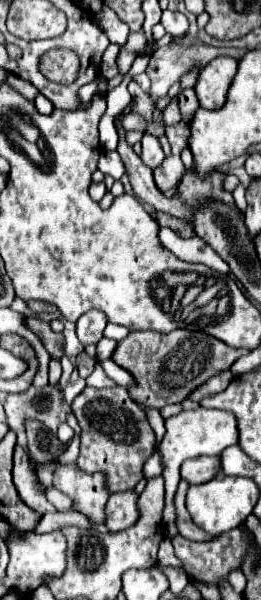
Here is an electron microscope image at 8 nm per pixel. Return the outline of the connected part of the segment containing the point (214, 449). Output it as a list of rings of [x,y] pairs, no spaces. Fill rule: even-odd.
[[[196,408],[188,412],[180,412],[166,420],[166,436],[160,444],[160,454],[164,456],[164,480],[166,480],[166,496],[164,496],[164,534],[168,538],[178,536],[176,528],[176,508],[174,494],[180,482],[180,466],[188,458],[198,456],[220,456],[220,452],[228,446],[238,444],[238,422],[232,412],[226,410],[208,410]]]

